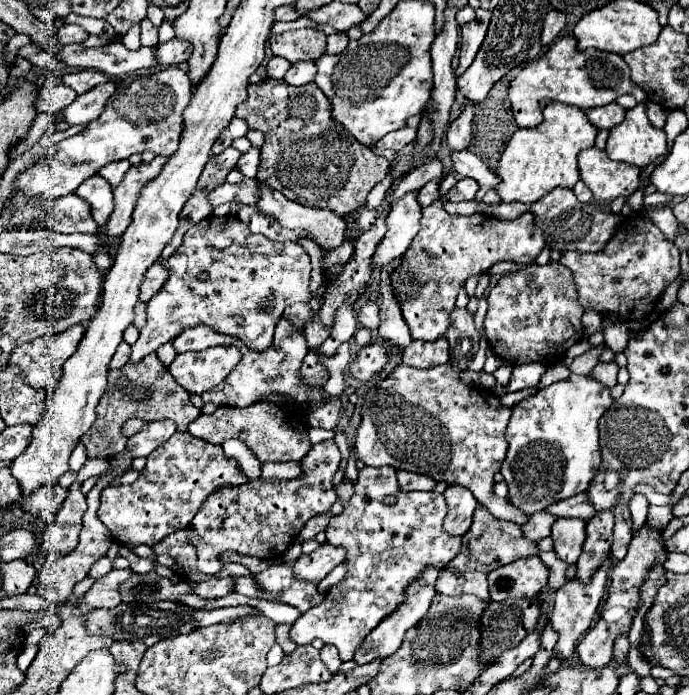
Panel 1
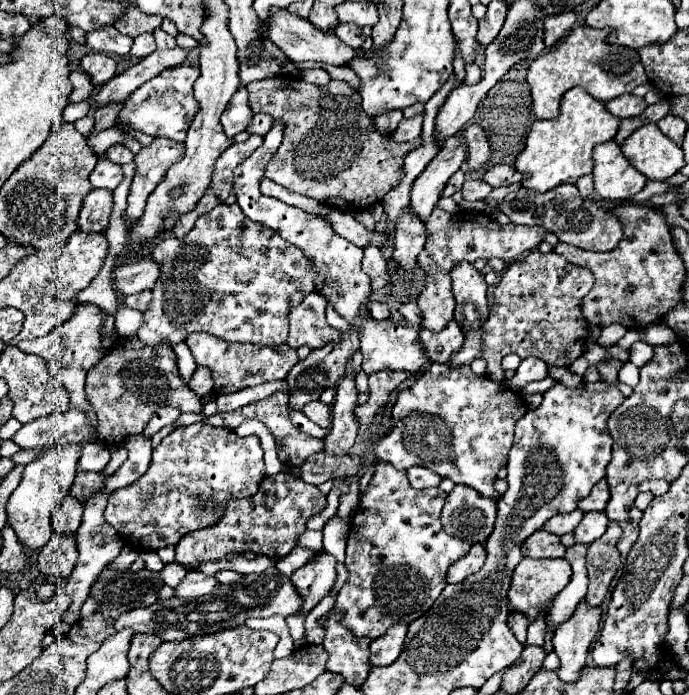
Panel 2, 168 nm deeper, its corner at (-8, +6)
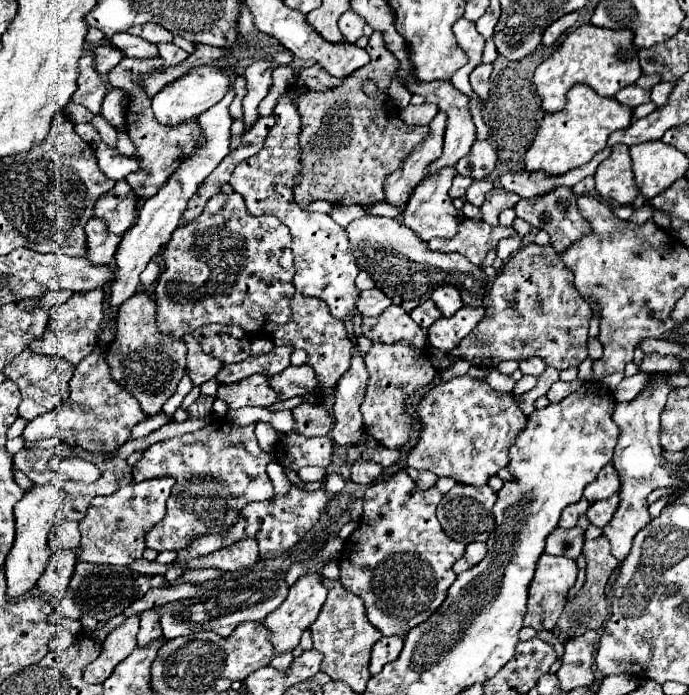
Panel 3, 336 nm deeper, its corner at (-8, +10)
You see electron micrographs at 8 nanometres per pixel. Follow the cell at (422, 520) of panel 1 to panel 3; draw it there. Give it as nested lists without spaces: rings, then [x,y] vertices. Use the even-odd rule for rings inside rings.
[[[399,468],[393,476],[371,484],[363,498],[363,516],[359,520],[359,526],[345,540],[345,548],[339,556],[341,584],[345,590],[363,598],[367,620],[383,636],[405,636],[409,628],[427,620],[427,616],[431,616],[431,612],[435,612],[435,608],[439,608],[439,604],[445,600],[447,588],[455,580],[455,572],[451,572],[451,566],[459,560],[459,556],[463,556],[465,544],[451,540],[443,532],[435,516],[435,508],[443,498],[437,486],[421,490],[403,468]]]

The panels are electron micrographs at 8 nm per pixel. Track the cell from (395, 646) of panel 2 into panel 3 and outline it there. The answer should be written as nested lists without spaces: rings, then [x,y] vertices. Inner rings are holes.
[[[383,636],[379,642],[375,642],[371,652],[371,674],[377,674],[383,670],[383,666],[399,656],[403,648],[401,636]]]

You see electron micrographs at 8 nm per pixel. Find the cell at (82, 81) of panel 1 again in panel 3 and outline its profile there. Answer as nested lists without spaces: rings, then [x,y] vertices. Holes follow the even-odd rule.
[[[101,44],[95,48],[93,52],[93,58],[95,58],[95,68],[99,74],[107,74],[113,66],[117,66],[123,58],[123,52],[119,52],[115,46],[111,44]]]

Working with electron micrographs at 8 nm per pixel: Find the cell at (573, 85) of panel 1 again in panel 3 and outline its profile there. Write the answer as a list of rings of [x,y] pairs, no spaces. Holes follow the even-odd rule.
[[[585,24],[569,32],[563,44],[537,66],[533,84],[543,100],[543,110],[559,112],[565,106],[567,90],[577,82],[591,86],[599,96],[613,98],[621,88],[635,84],[641,74],[643,72],[637,60],[637,48],[631,44],[631,32]]]

